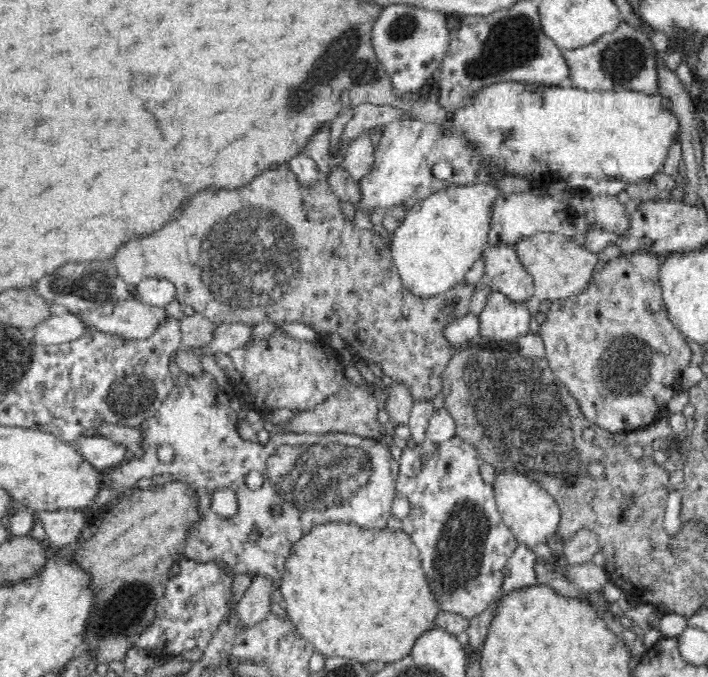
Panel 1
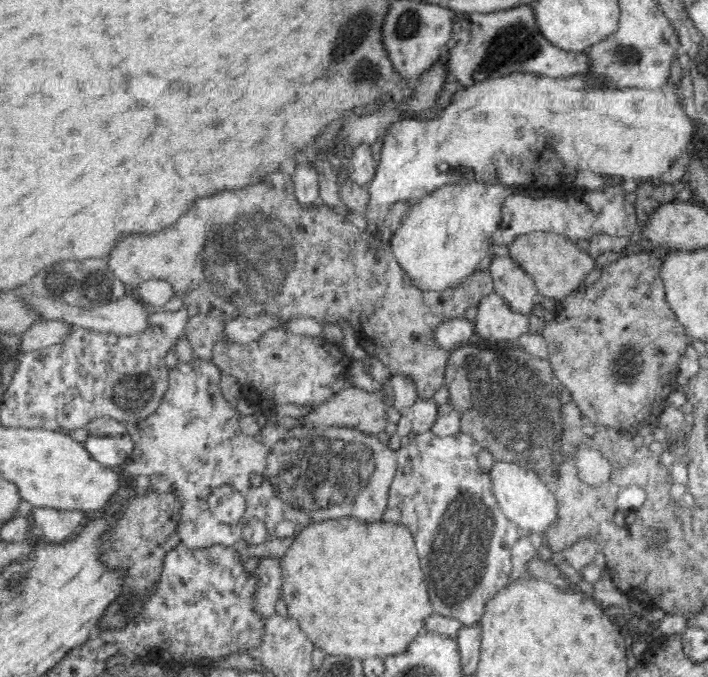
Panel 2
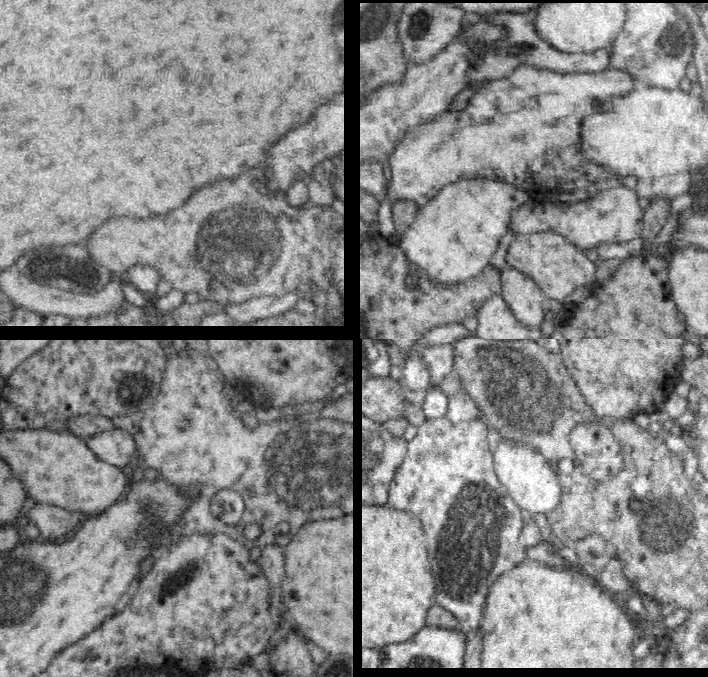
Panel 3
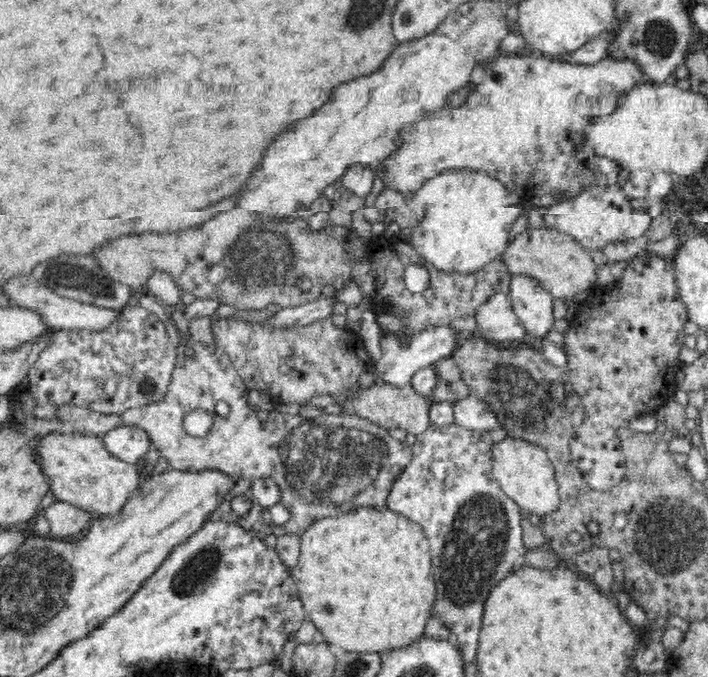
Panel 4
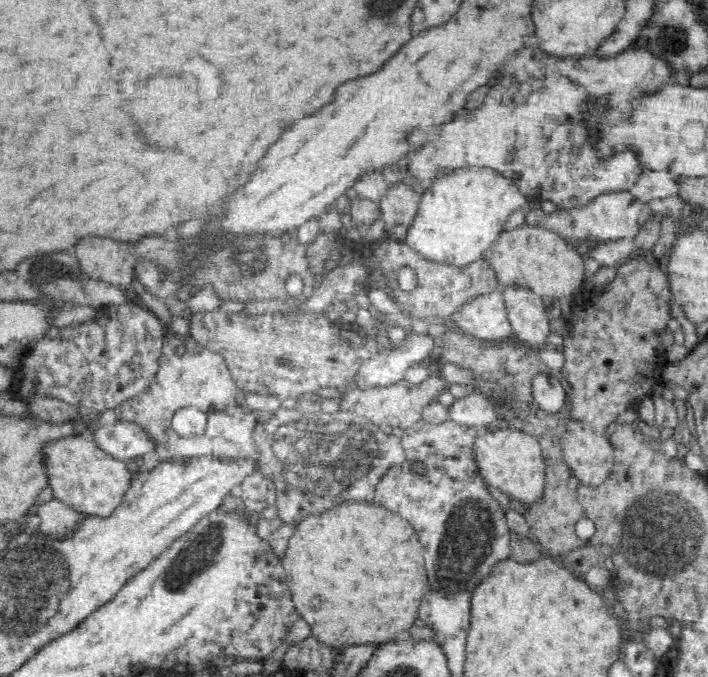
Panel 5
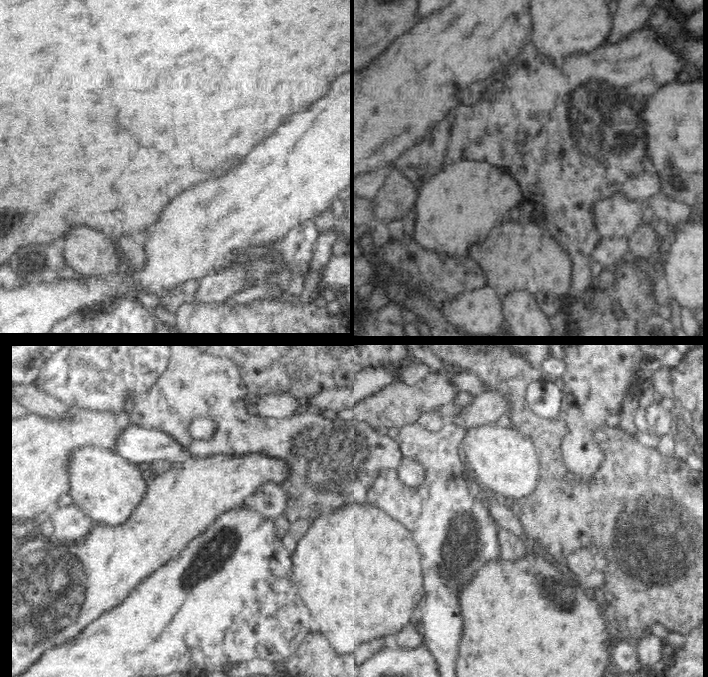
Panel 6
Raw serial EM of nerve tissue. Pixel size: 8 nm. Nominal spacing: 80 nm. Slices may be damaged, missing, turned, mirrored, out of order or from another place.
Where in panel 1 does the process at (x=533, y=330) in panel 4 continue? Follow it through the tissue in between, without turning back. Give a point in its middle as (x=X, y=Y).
(x=503, y=271)

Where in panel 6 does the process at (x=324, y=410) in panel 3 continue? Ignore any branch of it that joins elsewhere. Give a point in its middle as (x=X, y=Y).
(x=397, y=405)

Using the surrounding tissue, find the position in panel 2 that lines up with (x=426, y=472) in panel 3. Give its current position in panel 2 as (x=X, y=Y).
(x=418, y=481)

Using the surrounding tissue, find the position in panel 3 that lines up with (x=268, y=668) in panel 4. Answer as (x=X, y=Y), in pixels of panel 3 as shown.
(x=256, y=668)

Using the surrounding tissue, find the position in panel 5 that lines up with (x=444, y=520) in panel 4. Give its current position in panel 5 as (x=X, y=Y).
(x=434, y=519)

